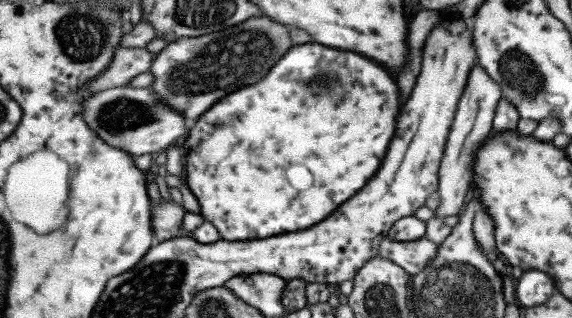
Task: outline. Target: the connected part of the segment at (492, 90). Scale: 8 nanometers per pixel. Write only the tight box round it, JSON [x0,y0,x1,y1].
[436,64,502,220]

